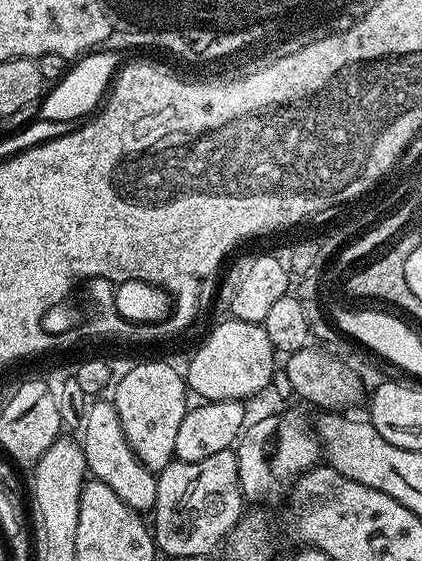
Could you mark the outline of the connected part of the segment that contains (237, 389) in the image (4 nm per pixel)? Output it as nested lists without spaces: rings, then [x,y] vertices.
[[[230,317],[224,318],[224,323],[219,323],[203,339],[203,344],[196,351],[190,352],[189,371],[186,376],[188,388],[195,391],[203,401],[213,399],[237,399],[247,401],[250,395],[255,395],[258,391],[267,391],[271,385],[271,379],[276,373],[277,352],[273,341],[269,341],[269,333],[265,333],[262,323],[250,323]]]

